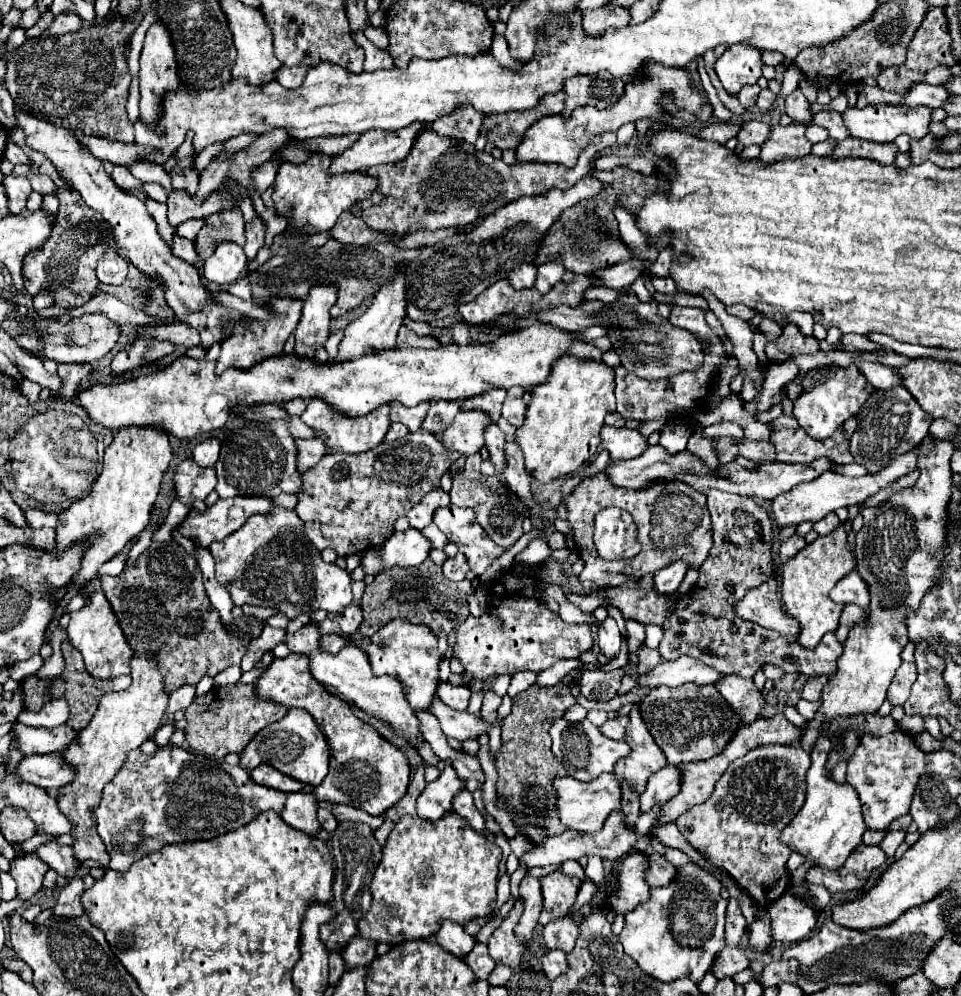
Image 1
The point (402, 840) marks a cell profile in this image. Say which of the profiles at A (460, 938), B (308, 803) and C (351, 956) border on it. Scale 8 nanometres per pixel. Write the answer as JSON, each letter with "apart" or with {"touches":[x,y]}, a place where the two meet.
{"A":{"touches":[448,921]},"B":"apart","C":{"touches":[367,939]}}

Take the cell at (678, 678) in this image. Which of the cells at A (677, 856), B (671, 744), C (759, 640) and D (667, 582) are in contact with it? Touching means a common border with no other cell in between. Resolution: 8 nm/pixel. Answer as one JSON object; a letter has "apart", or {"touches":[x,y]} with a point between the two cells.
{"A":"apart","B":{"touches":[682,684]},"C":{"touches":[698,660]},"D":"apart"}

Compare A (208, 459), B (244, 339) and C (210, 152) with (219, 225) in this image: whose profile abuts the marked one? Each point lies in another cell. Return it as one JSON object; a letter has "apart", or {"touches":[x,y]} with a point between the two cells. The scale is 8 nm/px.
{"A":"apart","B":"apart","C":"apart"}

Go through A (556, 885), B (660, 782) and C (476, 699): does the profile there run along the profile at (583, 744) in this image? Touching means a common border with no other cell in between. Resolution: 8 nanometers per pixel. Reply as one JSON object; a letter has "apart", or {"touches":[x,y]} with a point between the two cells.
{"A":"apart","B":"apart","C":"apart"}

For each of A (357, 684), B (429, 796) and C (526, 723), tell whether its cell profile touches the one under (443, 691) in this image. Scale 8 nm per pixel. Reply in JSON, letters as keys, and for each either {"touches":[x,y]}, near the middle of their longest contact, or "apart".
{"A":"apart","B":"apart","C":"apart"}

